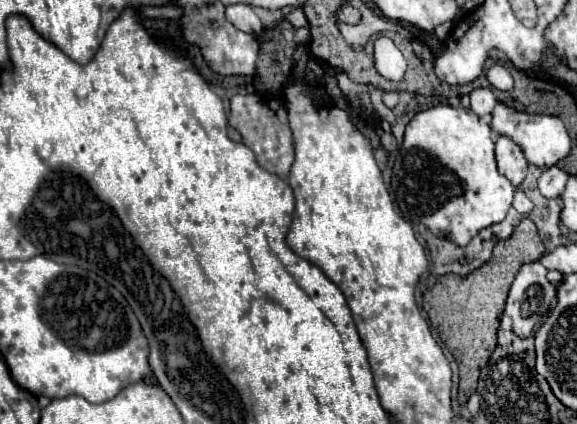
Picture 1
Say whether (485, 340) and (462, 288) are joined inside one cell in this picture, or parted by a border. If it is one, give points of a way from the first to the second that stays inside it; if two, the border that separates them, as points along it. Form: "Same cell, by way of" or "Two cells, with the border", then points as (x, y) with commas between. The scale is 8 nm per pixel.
Same cell, by way of (468, 323)

